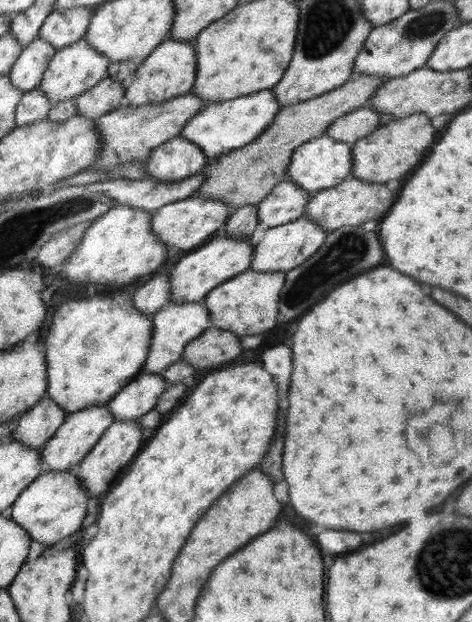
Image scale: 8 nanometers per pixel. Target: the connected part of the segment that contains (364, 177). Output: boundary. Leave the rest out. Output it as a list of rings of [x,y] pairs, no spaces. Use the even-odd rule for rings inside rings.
[[[421,112],[393,119],[352,144],[351,175],[363,182],[377,184],[387,184],[393,178],[403,178],[409,172],[409,166],[413,170],[413,166],[421,164],[425,158],[425,146],[431,148],[435,144],[435,132],[437,130],[433,128],[432,120]]]

